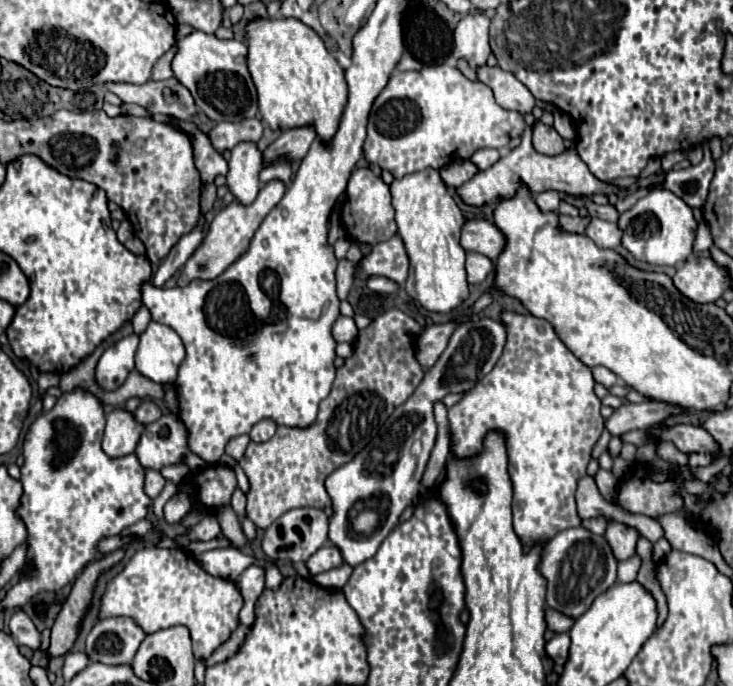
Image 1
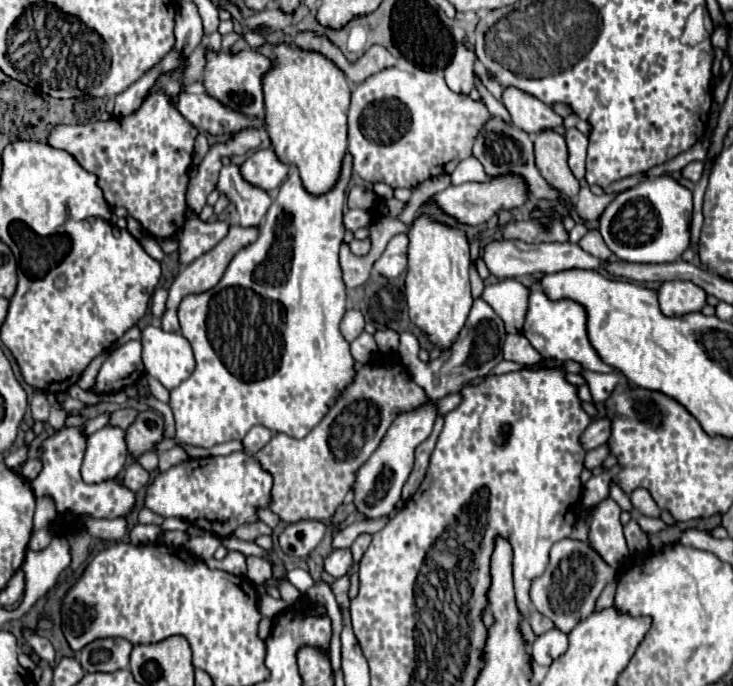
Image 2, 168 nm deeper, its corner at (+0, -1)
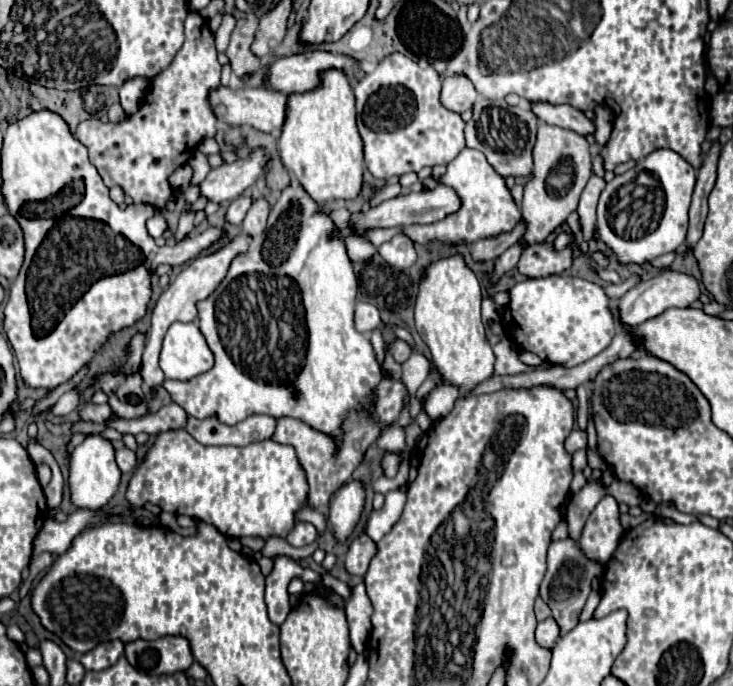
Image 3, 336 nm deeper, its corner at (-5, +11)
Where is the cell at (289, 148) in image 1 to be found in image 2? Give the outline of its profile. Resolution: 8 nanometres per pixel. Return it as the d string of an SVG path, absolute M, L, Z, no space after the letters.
M258 150L258 152L254 152L250 158L246 158L246 162L240 166L240 174L242 174L242 178L244 178L246 182L250 182L252 186L270 192L270 190L278 188L278 186L286 180L288 164L282 164L282 162L274 156L274 150Z

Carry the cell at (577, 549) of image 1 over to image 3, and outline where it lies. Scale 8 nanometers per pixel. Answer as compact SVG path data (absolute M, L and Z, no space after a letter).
M565 538L565 540L551 542L549 556L547 556L547 574L541 582L541 598L551 608L553 618L561 628L561 634L567 634L579 622L579 614L591 592L591 582L593 582L593 578L603 576L603 568L605 568L605 564L599 564L597 560L591 560L585 556L585 552L579 548L577 540Z

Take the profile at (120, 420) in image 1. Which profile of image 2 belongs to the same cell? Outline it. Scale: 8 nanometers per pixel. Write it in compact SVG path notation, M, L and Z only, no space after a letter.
M102 428L86 438L82 480L98 484L114 480L126 464L126 440L122 428Z

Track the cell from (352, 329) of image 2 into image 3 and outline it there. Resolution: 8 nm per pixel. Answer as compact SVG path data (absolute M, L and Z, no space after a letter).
M357 302L355 308L355 328L363 334L369 334L373 328L381 326L379 310L369 302Z

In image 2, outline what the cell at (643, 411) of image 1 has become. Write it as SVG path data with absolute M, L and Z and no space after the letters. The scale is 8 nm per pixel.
M602 418L602 420L592 422L592 424L584 430L584 434L580 436L580 444L582 444L584 450L592 450L592 448L596 448L596 446L606 444L608 436L610 436L610 420Z

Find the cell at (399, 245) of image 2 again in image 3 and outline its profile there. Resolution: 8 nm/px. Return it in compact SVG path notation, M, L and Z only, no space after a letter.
M405 234L393 236L389 242L381 244L377 252L383 256L383 260L387 260L387 264L395 268L409 268L417 260L413 240Z

